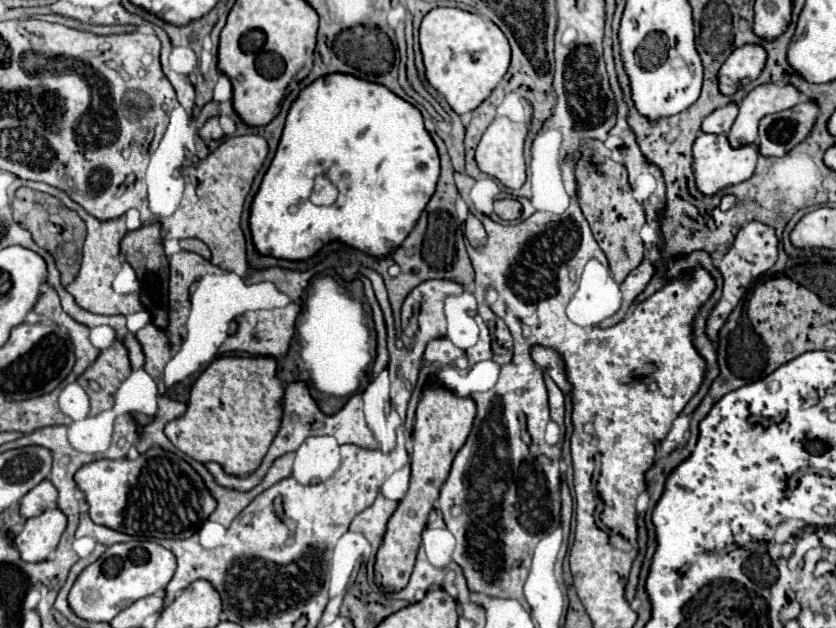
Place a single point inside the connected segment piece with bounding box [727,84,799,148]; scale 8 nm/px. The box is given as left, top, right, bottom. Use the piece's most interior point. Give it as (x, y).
(769, 98)

